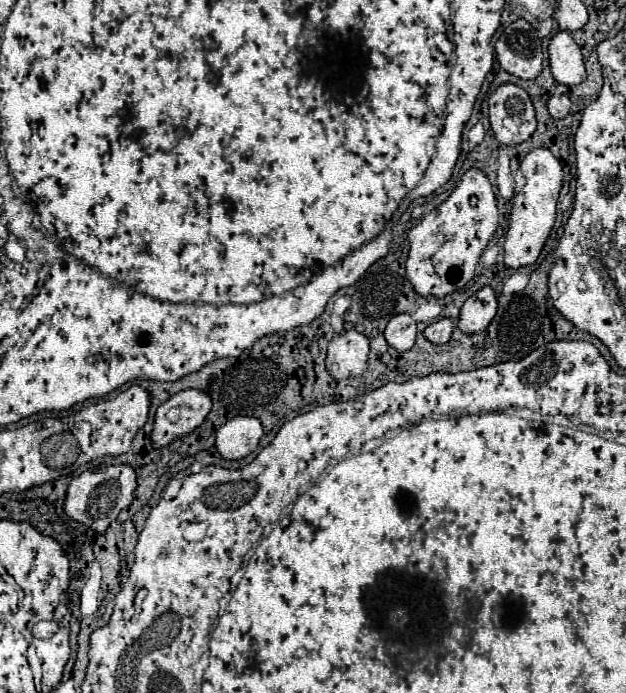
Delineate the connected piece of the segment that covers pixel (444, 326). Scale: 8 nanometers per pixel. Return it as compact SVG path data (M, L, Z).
M444 317L444 319L438 319L438 321L430 323L430 325L424 329L424 337L426 337L430 343L442 345L442 343L448 343L448 341L450 341L452 329L454 329L454 321L448 319L448 317Z

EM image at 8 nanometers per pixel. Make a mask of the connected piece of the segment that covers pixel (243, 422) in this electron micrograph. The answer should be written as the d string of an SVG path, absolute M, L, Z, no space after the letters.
M232 417L216 431L216 449L224 459L242 459L258 447L262 433L262 423L256 417Z

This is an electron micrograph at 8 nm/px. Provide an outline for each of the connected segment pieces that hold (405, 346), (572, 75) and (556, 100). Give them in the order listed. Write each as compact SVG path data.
M408 313L394 315L384 329L384 337L398 351L412 349L412 345L416 341L416 323L414 323L414 319Z
M558 31L550 41L550 69L558 83L578 85L586 79L582 53L568 31Z
M552 95L548 99L548 111L554 119L564 119L570 111L570 99L566 95Z

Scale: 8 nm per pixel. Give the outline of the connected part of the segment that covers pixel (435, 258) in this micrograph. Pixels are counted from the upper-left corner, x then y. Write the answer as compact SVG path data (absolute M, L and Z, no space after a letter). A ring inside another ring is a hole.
M468 169L460 181L460 185L452 191L452 195L434 211L430 211L410 233L410 253L408 253L408 261L406 261L406 275L410 279L410 283L414 285L416 293L420 297L444 297L448 293L454 293L458 289L462 289L476 271L478 259L482 255L482 251L486 249L488 241L492 239L494 231L498 225L498 207L496 207L496 197L492 191L492 185L488 181L488 177L480 171L480 169Z

